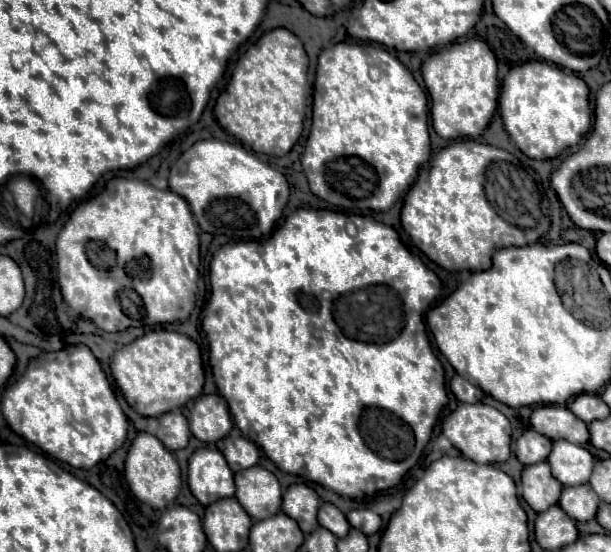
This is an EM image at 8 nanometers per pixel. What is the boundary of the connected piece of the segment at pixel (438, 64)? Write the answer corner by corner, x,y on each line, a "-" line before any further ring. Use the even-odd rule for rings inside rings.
467,39
441,49
427,57
421,65
425,87
431,95
431,123
439,137
459,139
459,137
479,137
490,124
497,109
499,81
497,81
497,59
489,45
481,39

